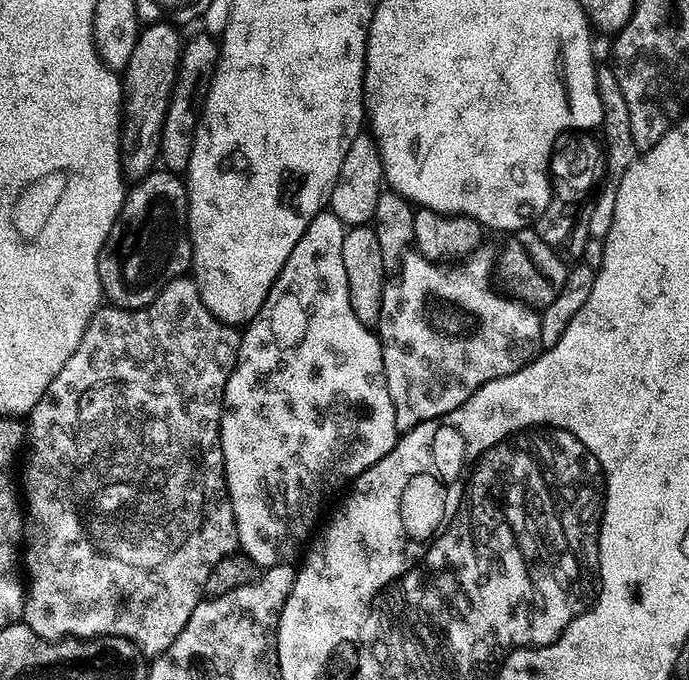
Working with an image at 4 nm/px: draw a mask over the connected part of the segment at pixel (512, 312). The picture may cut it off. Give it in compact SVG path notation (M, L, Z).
M481 246L467 253L457 264L448 264L452 262L437 262L428 260L423 254L415 250L405 251L400 257L397 276L389 275L387 277L384 289L382 290L382 310L380 317L376 319L374 331L380 337L382 346L382 362L384 363L384 373L386 374L386 386L390 390L390 402L394 402L394 418L396 427L400 430L407 430L418 426L427 420L438 418L442 414L450 414L450 410L458 410L470 394L474 394L486 382L494 382L494 378L502 378L522 370L531 360L535 360L542 351L540 343L540 312L533 308L531 304L525 304L519 298L513 298L511 295L503 296L500 292L492 289L492 272L494 276L494 265L498 260L497 249Z

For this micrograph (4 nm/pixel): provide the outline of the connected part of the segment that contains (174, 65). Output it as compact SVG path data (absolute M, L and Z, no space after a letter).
M152 22L141 27L138 46L134 46L134 54L130 54L130 62L122 73L124 122L120 150L122 167L129 177L147 176L160 160L160 131L176 85L180 55L184 53L185 41L180 40L180 32L171 22Z

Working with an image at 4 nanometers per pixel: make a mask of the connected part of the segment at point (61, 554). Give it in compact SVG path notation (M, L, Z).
M187 275L179 276L174 282L170 282L161 290L158 298L154 298L154 302L150 302L146 306L141 308L101 306L92 315L92 321L86 326L86 334L82 334L82 342L78 342L78 350L74 350L74 354L70 354L70 358L66 358L62 370L58 370L58 378L54 378L54 382L50 382L46 394L42 394L42 398L32 407L26 420L26 456L28 452L28 461L24 464L24 480L22 476L22 500L26 505L26 543L22 548L22 568L26 573L26 595L22 620L23 623L30 626L30 630L34 630L34 634L47 640L63 640L65 638L93 640L96 636L117 636L122 640L129 640L145 658L155 658L162 655L166 646L170 646L170 642L174 642L174 638L178 638L178 634L182 634L182 626L186 626L190 614L194 614L194 606L198 606L204 596L206 578L210 578L210 570L214 570L214 566L218 566L218 562L222 562L222 558L233 555L240 548L234 510L228 497L228 483L224 473L224 455L220 441L220 419L224 413L224 391L226 390L226 382L236 365L240 337L241 333L233 325L224 324L217 316L210 314L210 310L206 310L206 302L202 302L195 279L189 278Z

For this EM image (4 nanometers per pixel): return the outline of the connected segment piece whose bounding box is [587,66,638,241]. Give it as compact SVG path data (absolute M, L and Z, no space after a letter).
M608 66L597 67L596 81L598 94L602 98L602 143L606 149L606 179L599 185L587 214L589 237L603 241L610 234L610 222L614 222L614 198L618 198L618 182L622 182L622 174L630 170L638 150L634 146L634 133L630 131L630 109L626 107L626 98L622 98L622 86L618 86L615 72Z

